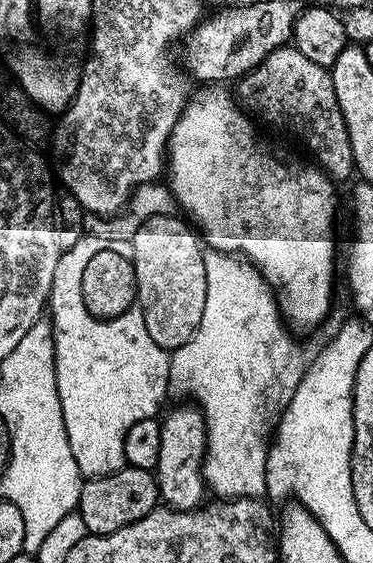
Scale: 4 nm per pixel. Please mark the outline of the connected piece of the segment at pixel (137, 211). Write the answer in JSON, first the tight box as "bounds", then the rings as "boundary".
{"bounds":[48,182,179,479],"boundary":[[[146,182],[133,191],[130,201],[127,202],[126,211],[113,215],[111,218],[103,218],[101,215],[87,215],[82,222],[82,230],[85,236],[80,240],[76,240],[76,244],[72,244],[72,248],[61,251],[56,264],[56,276],[52,276],[52,288],[50,289],[50,301],[48,303],[48,321],[54,327],[54,367],[56,368],[56,388],[62,394],[62,415],[64,416],[64,424],[68,432],[68,444],[72,448],[72,456],[76,456],[76,464],[78,470],[87,479],[103,478],[105,474],[115,474],[117,470],[121,470],[126,465],[126,457],[124,456],[124,440],[128,436],[128,432],[132,428],[132,424],[136,424],[145,418],[155,417],[163,409],[162,397],[166,394],[166,358],[168,351],[160,348],[160,344],[156,344],[156,340],[152,340],[152,336],[148,332],[148,324],[144,324],[144,312],[136,304],[130,309],[124,311],[120,316],[115,318],[97,318],[92,316],[92,312],[88,312],[88,308],[84,304],[84,292],[82,285],[84,284],[84,268],[88,268],[88,263],[92,260],[92,256],[96,256],[96,252],[101,250],[113,250],[118,242],[129,243],[133,241],[136,232],[150,218],[156,217],[173,217],[179,211],[179,204],[171,193],[169,185],[162,182]]]}

